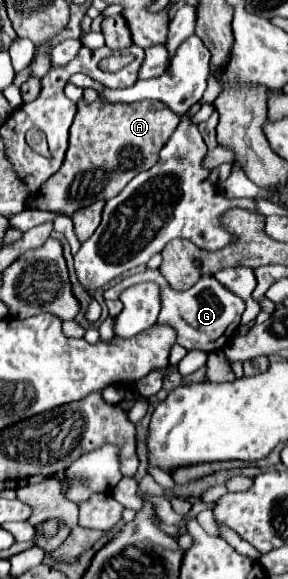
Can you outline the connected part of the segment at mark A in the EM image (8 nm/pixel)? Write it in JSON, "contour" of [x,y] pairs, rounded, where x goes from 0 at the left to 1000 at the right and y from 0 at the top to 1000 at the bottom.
{"contour":[[[337,164],[323,178],[267,174],[267,195],[240,225],[240,257],[212,292],[135,330],[128,361],[253,368],[337,344],[399,340],[476,299],[524,292],[559,254],[615,223],[622,199],[573,178],[497,171],[469,178],[372,178]]]}

